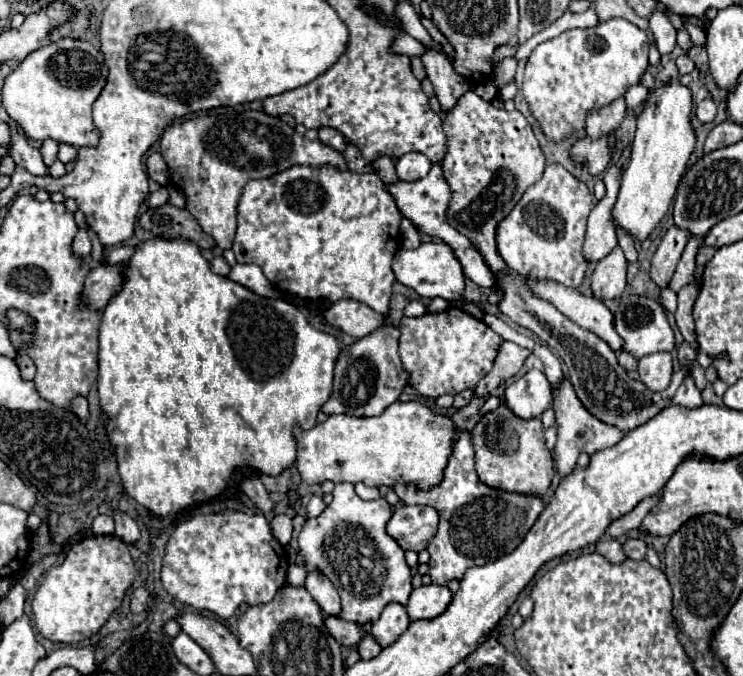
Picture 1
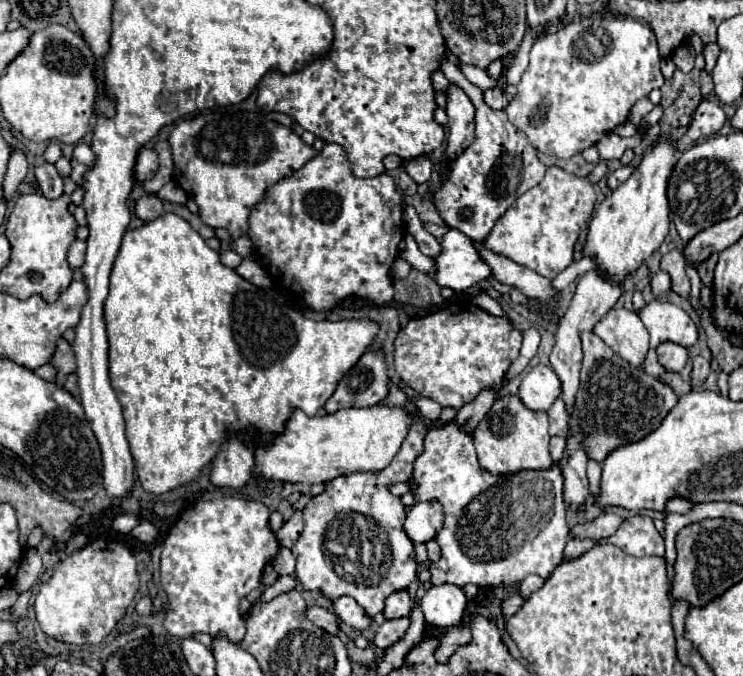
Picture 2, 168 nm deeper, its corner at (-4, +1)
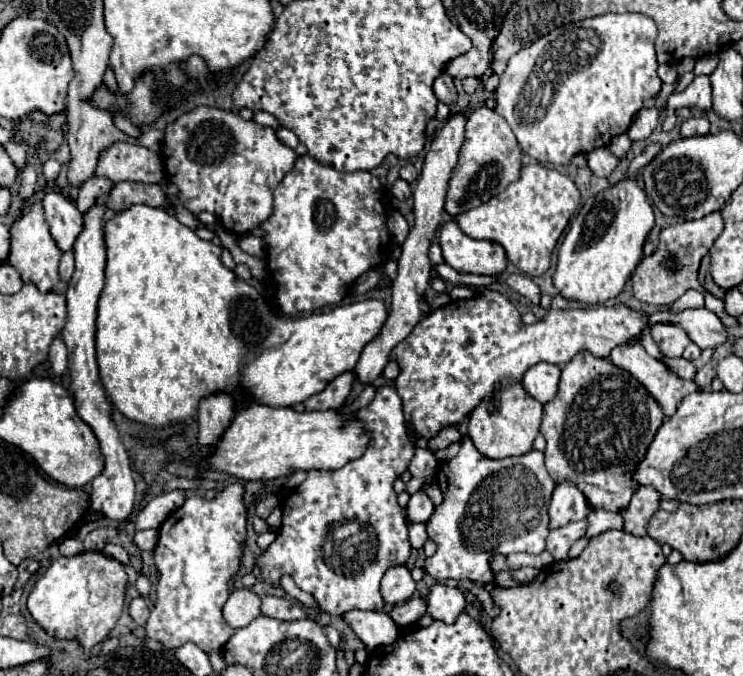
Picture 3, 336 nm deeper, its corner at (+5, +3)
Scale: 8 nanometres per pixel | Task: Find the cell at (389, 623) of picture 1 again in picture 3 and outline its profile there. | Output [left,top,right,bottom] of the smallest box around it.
[382,565,416,605]

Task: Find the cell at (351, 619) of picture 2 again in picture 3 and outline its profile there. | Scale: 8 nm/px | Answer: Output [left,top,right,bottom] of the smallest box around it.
[342,609,400,651]

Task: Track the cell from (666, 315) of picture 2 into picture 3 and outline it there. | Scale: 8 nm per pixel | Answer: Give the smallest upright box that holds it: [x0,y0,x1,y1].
[648,307,726,349]

